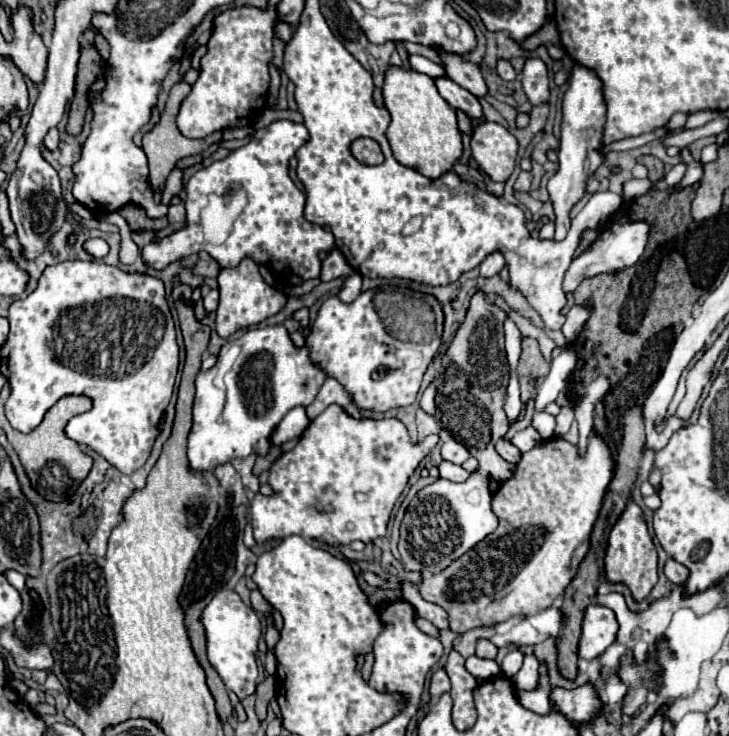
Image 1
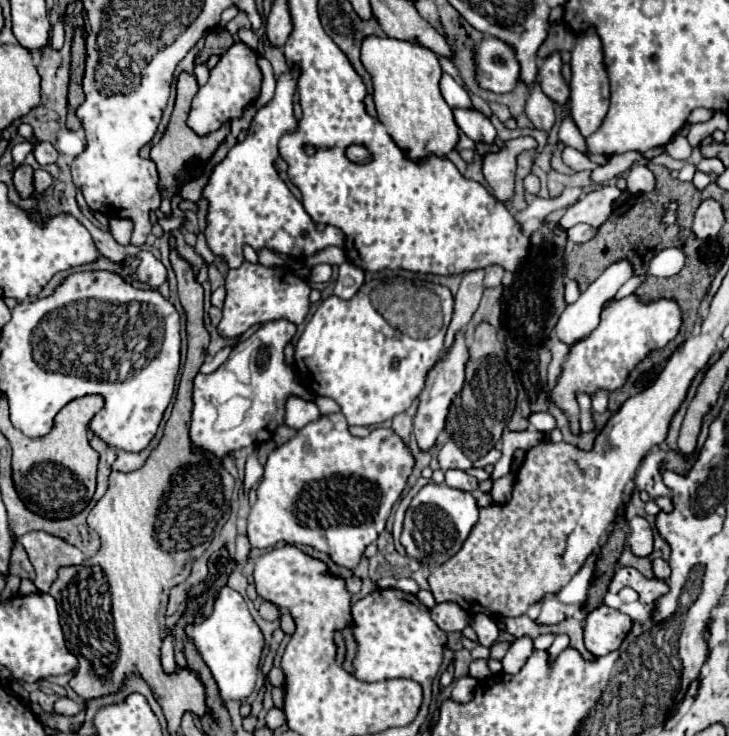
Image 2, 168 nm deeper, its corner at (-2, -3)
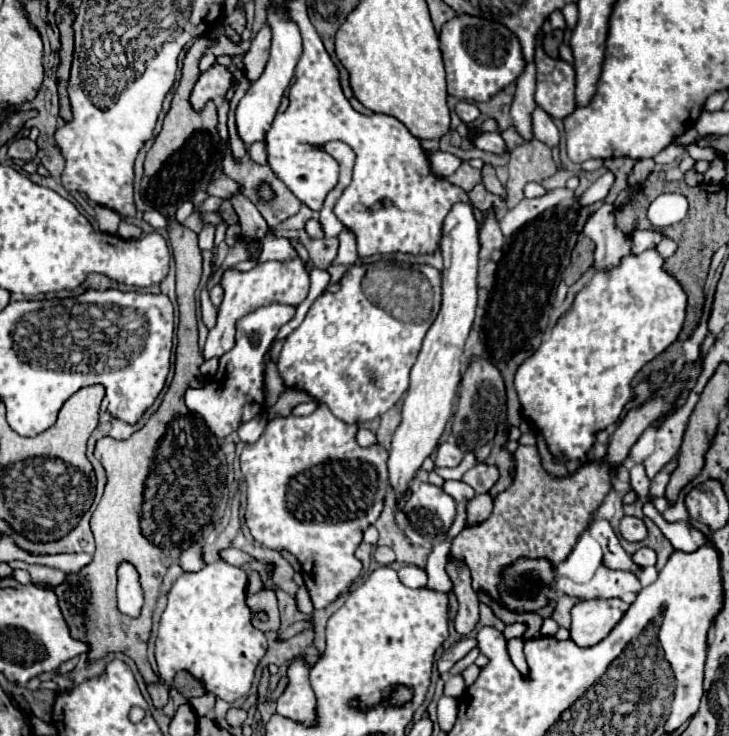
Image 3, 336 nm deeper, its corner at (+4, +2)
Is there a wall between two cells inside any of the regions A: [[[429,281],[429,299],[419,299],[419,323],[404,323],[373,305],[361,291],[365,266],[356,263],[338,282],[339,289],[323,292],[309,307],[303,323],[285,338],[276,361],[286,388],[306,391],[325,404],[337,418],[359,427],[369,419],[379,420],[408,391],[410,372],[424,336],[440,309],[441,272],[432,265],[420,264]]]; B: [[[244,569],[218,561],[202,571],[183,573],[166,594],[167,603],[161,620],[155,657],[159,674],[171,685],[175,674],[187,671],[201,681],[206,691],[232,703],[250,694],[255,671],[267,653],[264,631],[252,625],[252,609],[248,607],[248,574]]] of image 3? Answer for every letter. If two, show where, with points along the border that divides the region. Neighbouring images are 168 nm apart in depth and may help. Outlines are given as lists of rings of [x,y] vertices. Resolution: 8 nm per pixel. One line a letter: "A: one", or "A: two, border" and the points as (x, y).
A: one
B: one

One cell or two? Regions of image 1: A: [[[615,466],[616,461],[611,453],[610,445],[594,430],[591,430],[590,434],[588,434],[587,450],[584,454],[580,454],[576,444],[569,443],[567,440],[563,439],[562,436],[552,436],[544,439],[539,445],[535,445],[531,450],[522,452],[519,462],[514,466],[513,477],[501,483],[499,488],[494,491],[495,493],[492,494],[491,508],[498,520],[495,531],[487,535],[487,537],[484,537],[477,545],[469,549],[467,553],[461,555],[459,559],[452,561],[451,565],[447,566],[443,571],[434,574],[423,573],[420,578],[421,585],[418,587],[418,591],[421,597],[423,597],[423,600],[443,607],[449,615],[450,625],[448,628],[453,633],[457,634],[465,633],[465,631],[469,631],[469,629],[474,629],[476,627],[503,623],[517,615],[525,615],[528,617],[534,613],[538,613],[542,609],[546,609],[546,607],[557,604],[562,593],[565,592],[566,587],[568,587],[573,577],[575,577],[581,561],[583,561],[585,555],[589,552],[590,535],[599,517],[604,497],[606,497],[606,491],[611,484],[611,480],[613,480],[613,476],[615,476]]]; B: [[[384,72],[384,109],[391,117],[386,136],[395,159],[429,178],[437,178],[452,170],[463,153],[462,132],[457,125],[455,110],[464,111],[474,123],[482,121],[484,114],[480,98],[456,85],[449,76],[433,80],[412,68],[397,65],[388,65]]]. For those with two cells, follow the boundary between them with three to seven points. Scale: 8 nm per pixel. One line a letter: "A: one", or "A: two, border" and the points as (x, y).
A: one
B: two, border (434, 80), (440, 95), (456, 109)

